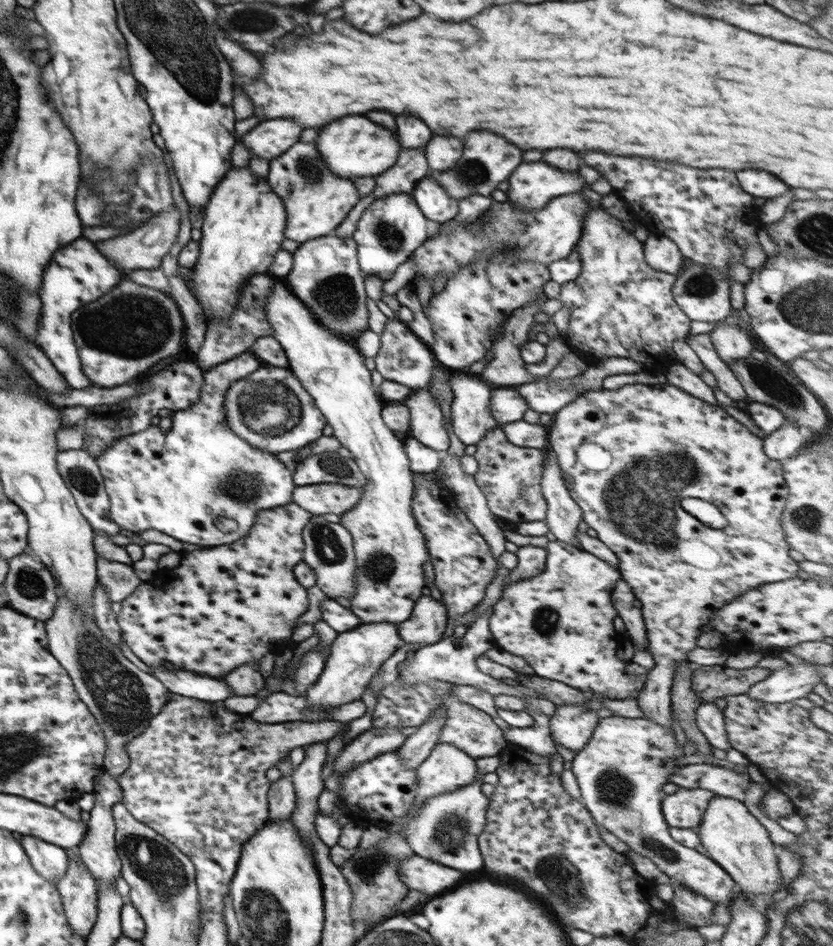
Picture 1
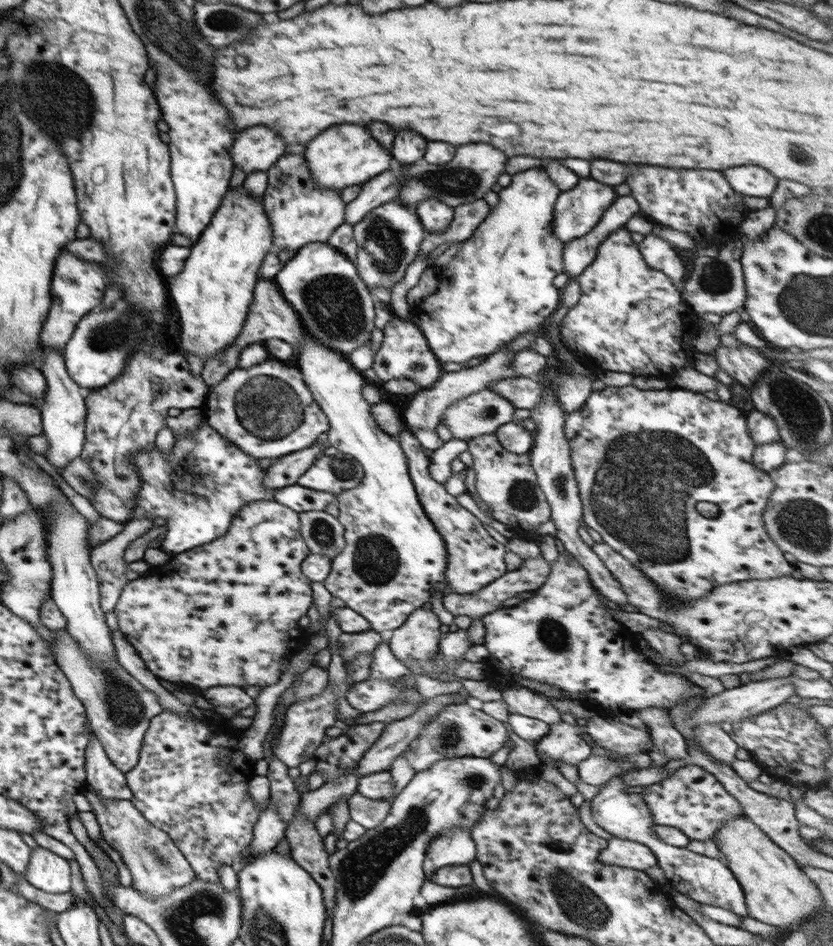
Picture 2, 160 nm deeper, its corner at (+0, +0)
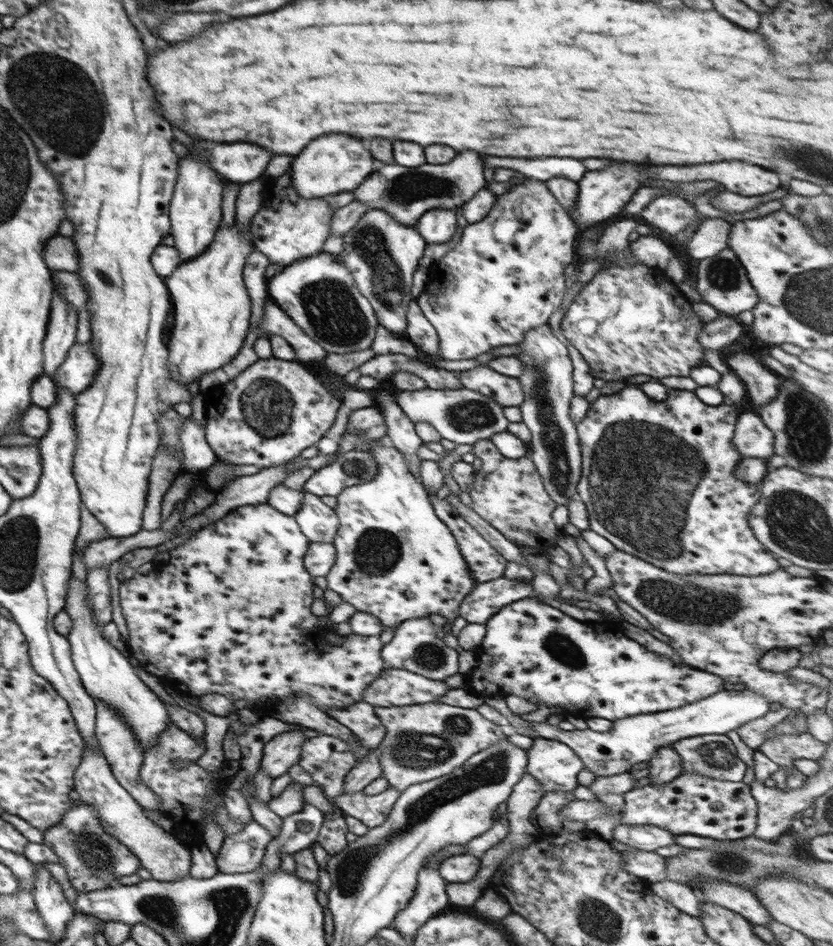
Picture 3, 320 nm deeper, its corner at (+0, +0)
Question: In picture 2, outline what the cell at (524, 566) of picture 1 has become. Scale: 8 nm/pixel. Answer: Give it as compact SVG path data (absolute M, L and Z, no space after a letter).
M543 557L536 559L526 559L522 562L522 567L516 570L506 571L500 578L493 580L489 585L482 588L481 591L461 595L458 593L446 594L443 597L443 605L450 614L456 616L468 616L471 619L481 619L484 616L498 610L502 606L502 602L506 602L508 598L514 598L520 592L533 592L538 590L547 579L551 567Z

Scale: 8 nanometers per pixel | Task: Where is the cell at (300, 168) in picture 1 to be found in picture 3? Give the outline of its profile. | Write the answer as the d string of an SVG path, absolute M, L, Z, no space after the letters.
M289 170L278 178L268 178L264 182L263 194L260 210L251 218L249 225L251 241L258 251L267 256L272 264L286 267L323 250L326 239L331 236L330 221L334 212L325 198L302 198L291 185Z

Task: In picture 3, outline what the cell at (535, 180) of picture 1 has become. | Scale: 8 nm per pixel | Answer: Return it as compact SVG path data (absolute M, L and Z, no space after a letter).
M524 180L522 184L514 185L510 192L498 196L492 210L480 222L467 225L463 228L460 242L457 242L437 262L440 275L434 276L432 282L429 282L425 286L425 290L414 299L439 336L439 355L443 360L475 359L479 354L489 352L491 348L520 344L527 330L548 324L550 315L562 304L562 298L564 298L564 292L566 291L564 270L574 260L574 252L576 251L576 244L580 236L580 230L575 225L570 214L561 207L561 204L554 198L554 195L550 192L545 182Z

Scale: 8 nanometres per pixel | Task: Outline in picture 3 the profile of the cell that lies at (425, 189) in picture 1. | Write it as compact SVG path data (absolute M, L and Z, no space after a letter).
M436 208L427 210L414 227L427 244L445 244L456 234L456 213L452 209Z

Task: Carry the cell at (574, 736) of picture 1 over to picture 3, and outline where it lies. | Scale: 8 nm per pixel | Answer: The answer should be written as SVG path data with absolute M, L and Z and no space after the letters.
M536 737L533 739L533 745L527 750L527 773L539 782L544 794L555 790L573 791L579 785L576 776L584 768L580 757L567 744L557 740Z

